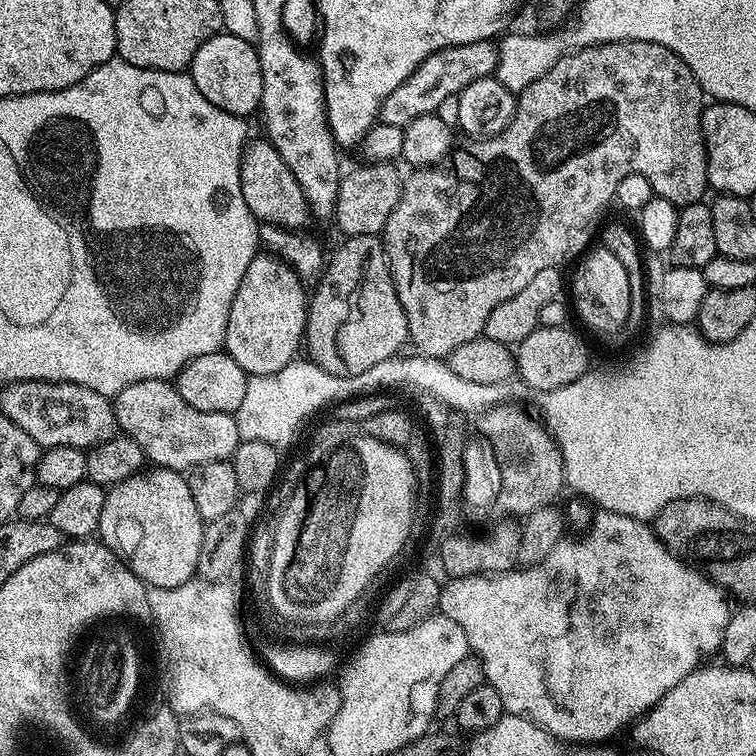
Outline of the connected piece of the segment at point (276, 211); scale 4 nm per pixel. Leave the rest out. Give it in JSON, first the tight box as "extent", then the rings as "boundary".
{"extent":[240,139,310,230],"boundary":[[[253,139],[245,147],[244,157],[240,160],[240,177],[242,178],[242,198],[246,198],[246,206],[261,225],[273,224],[275,228],[300,230],[310,219],[310,207],[307,196],[298,178],[294,176],[281,154],[267,139]]]}

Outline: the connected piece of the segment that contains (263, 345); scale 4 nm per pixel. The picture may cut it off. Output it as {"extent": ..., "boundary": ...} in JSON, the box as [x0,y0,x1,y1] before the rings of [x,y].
{"extent":[223,254,309,376],"boundary":[[[257,254],[246,266],[246,275],[238,285],[238,294],[234,294],[234,302],[230,306],[230,318],[226,322],[223,351],[227,352],[238,366],[249,376],[274,374],[282,370],[282,366],[297,359],[299,350],[306,340],[308,327],[309,293],[304,293],[305,281],[297,275],[291,265],[285,263],[275,254]]]}

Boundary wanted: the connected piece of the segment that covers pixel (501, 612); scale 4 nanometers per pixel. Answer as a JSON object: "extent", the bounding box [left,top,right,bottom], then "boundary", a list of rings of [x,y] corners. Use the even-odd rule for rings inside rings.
{"extent":[439,510,730,742],"boundary":[[[600,510],[593,517],[591,528],[592,533],[585,540],[560,540],[558,546],[554,546],[554,550],[550,550],[550,554],[546,554],[546,558],[540,564],[520,566],[511,572],[501,572],[494,576],[457,576],[449,579],[440,592],[439,615],[462,626],[469,649],[484,664],[485,681],[494,690],[498,690],[498,694],[502,694],[505,713],[532,720],[560,742],[604,742],[607,741],[604,740],[607,736],[614,735],[619,728],[627,729],[645,712],[649,712],[665,694],[674,690],[674,686],[678,686],[678,682],[682,682],[686,674],[693,672],[703,661],[700,659],[703,658],[704,652],[715,653],[719,649],[730,615],[729,597],[724,589],[673,554],[657,538],[651,523]]]}

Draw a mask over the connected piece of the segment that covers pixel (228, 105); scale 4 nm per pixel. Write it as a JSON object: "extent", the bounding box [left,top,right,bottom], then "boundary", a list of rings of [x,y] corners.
{"extent":[190,30,263,118],"boundary":[[[221,30],[214,38],[198,46],[198,54],[194,54],[190,65],[190,75],[194,86],[202,90],[206,102],[214,102],[214,106],[218,106],[218,110],[226,110],[226,114],[248,118],[263,102],[262,65],[259,58],[253,41],[244,41]]]}

